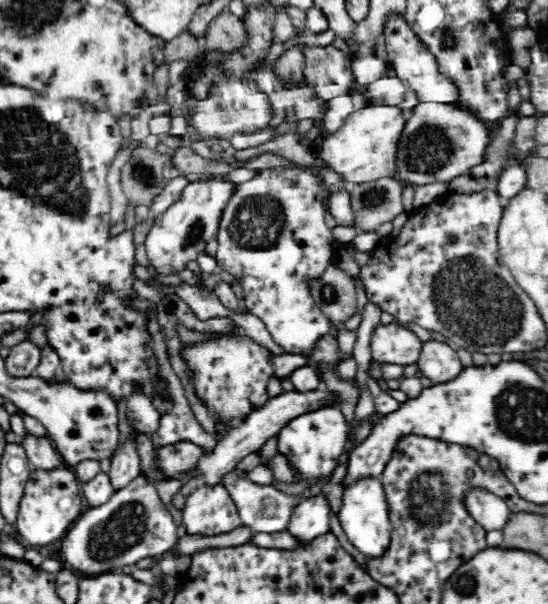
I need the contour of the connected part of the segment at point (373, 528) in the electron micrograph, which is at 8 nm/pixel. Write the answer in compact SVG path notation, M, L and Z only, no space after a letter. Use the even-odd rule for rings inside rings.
M362 476L352 484L343 486L337 517L348 541L367 558L380 558L388 550L391 540L392 523L389 506L381 476Z

